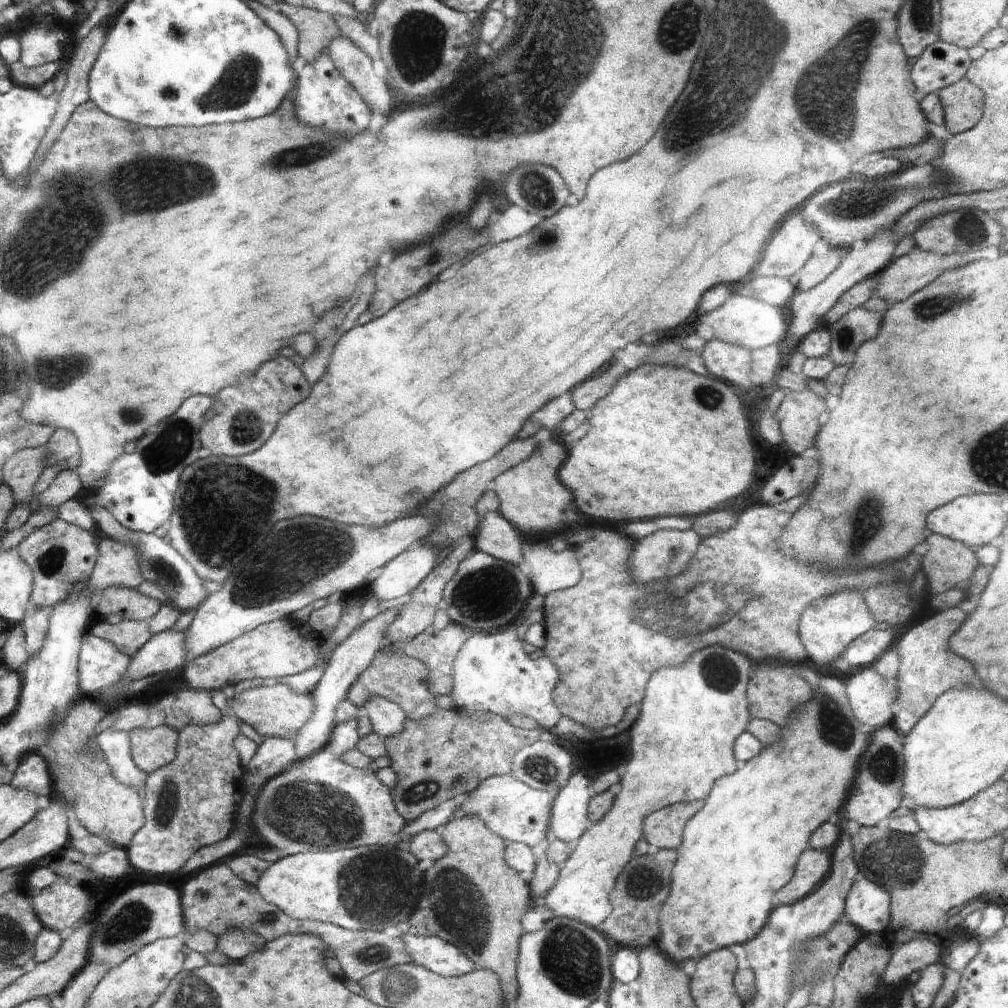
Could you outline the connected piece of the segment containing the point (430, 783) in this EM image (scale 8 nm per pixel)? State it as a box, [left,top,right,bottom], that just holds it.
[383,710,542,822]

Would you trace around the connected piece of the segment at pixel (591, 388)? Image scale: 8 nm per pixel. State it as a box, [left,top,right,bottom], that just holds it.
[572,364,628,410]

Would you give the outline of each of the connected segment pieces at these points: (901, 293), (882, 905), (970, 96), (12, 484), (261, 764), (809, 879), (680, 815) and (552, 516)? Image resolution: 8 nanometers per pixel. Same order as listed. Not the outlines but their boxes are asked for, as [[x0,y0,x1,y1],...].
[[872,250,966,302],[846,878,888,934],[938,80,984,134],[2,446,48,506],[247,736,295,782],[774,850,830,908],[644,800,700,848],[492,438,572,534]]

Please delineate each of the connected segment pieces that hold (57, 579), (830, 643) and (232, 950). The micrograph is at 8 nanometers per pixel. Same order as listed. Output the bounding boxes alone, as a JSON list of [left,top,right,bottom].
[[17,519,98,609],[800,590,874,671],[216,930,264,960]]

